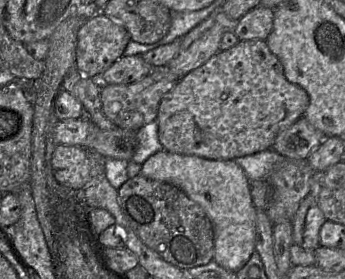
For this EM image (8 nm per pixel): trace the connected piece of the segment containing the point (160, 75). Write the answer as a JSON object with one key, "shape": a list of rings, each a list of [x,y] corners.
{"shape":[[[166,65],[153,67],[145,77],[130,84],[103,84],[100,100],[104,115],[117,127],[137,131],[147,123],[156,120],[161,98],[170,91],[181,78],[173,74]]]}

